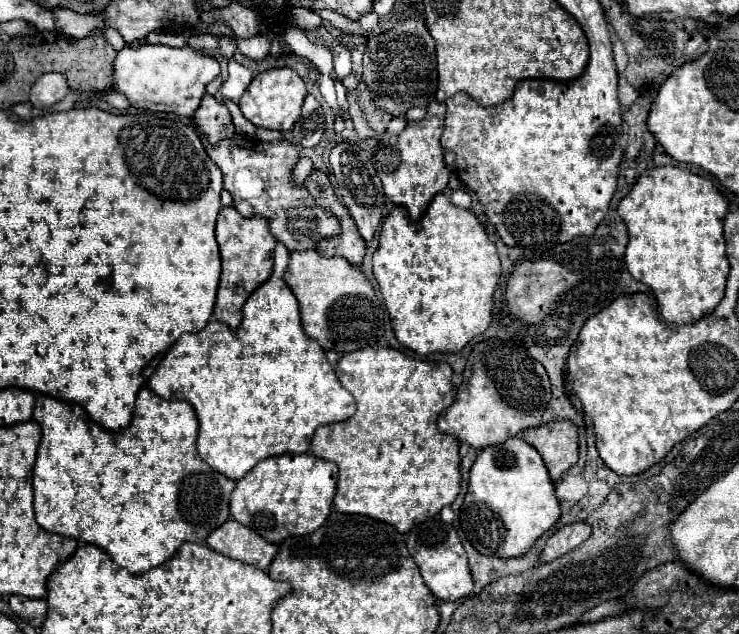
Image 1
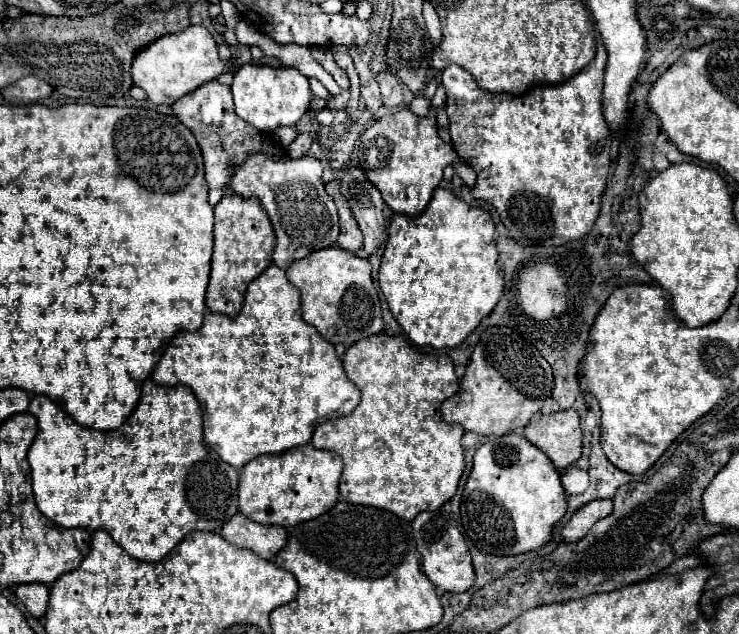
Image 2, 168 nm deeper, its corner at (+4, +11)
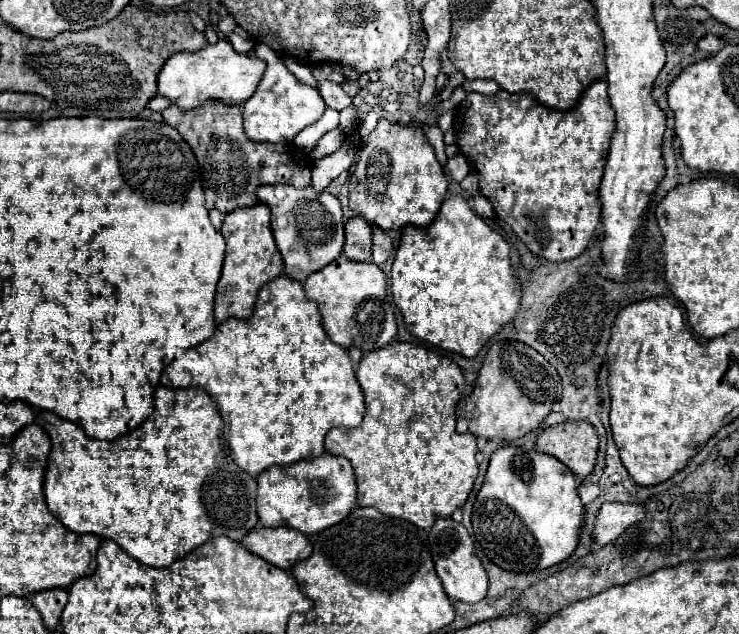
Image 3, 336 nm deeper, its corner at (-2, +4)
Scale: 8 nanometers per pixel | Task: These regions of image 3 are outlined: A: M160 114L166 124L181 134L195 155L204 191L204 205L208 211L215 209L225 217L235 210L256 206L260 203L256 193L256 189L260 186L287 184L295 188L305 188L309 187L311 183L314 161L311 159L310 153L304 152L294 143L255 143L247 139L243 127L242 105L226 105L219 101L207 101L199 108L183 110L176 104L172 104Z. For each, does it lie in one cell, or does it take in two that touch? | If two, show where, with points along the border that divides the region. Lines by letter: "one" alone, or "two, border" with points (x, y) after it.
A: one

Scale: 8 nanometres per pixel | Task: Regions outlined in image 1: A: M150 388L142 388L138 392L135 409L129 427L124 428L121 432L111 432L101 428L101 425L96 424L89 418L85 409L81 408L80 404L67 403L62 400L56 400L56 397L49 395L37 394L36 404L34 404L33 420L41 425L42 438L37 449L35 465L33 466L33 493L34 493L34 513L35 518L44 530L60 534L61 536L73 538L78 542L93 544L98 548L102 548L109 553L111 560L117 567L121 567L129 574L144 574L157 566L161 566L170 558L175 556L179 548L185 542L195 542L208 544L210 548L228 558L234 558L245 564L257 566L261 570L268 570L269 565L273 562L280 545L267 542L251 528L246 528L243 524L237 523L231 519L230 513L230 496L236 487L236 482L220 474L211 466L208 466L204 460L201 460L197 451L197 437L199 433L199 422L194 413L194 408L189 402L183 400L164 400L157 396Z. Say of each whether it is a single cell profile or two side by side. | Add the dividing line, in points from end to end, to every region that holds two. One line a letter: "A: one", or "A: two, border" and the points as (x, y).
A: two, border (230, 519), (227, 519), (217, 527), (205, 541)

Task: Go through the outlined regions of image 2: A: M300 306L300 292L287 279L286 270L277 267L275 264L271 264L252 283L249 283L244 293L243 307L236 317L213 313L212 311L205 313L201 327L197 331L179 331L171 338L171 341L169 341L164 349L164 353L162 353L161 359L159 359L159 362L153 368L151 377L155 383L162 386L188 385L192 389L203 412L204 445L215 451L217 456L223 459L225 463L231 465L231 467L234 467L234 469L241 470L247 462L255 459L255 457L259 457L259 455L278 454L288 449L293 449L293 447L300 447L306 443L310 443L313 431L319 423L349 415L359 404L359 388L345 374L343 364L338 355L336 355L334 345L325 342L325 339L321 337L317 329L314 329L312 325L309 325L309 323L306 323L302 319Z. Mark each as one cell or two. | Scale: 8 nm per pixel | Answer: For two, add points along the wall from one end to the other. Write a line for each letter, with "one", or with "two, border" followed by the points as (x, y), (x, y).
A: one

